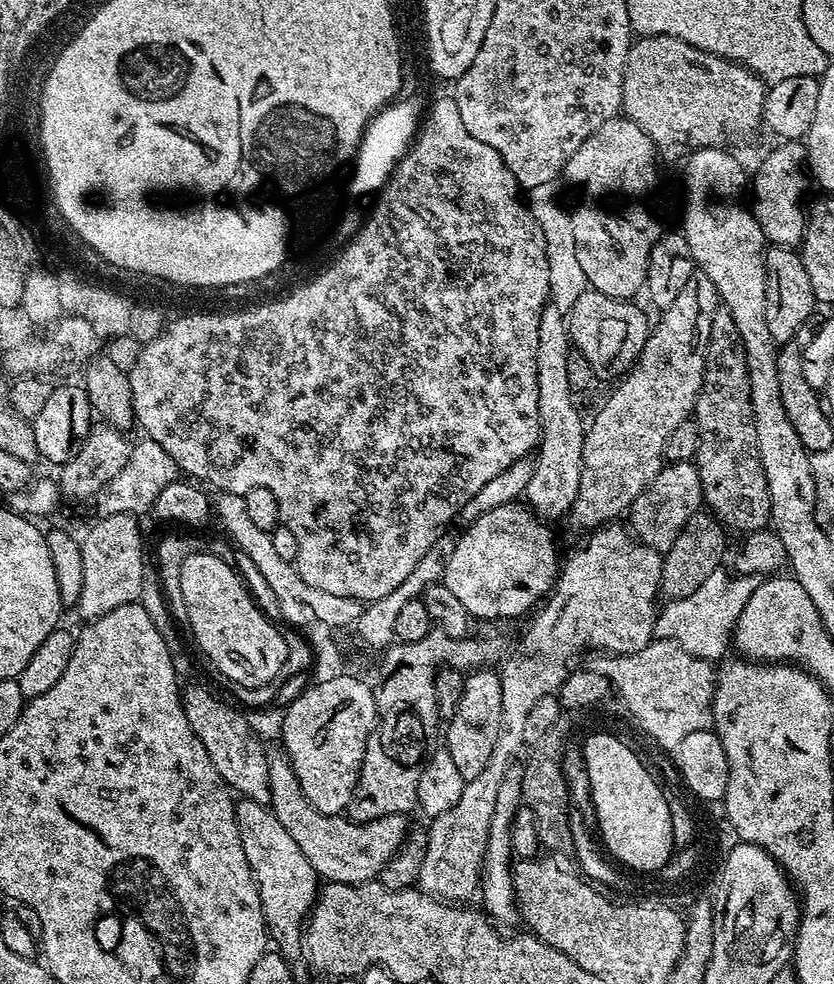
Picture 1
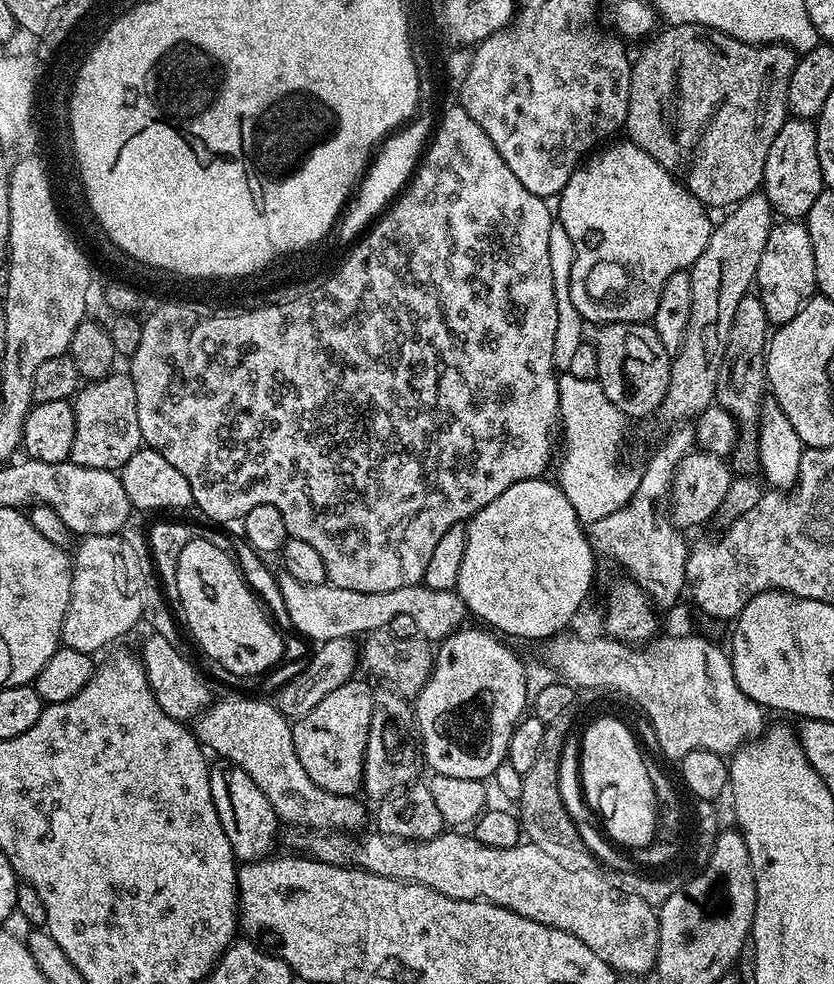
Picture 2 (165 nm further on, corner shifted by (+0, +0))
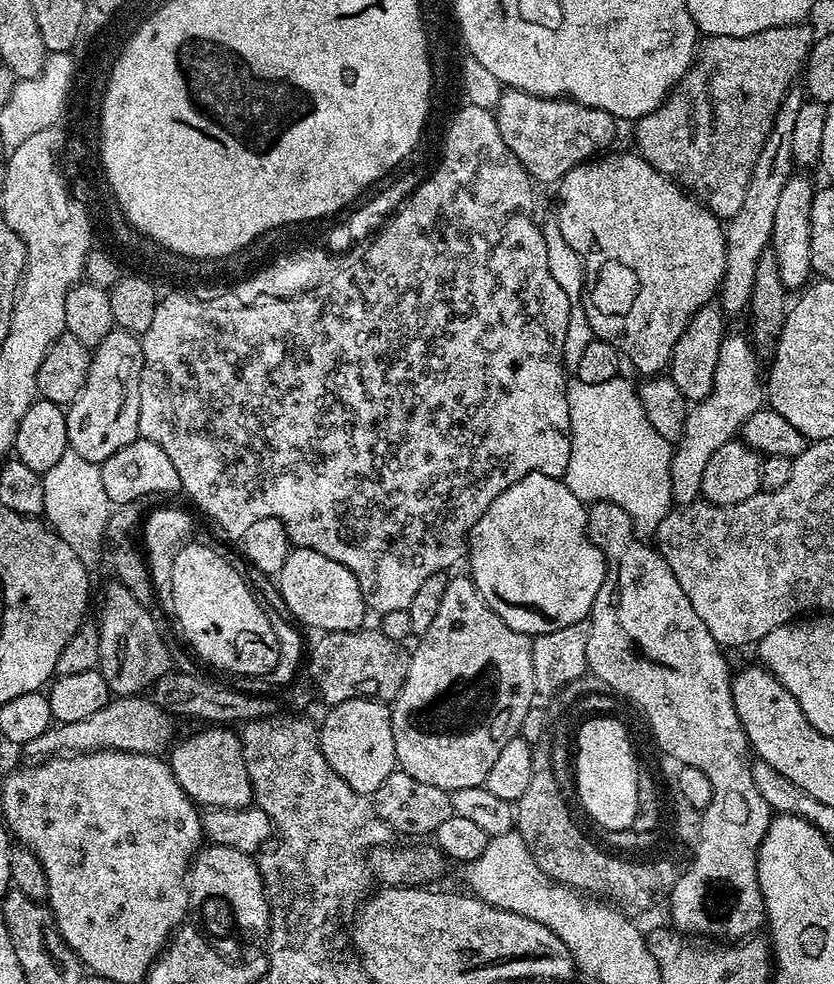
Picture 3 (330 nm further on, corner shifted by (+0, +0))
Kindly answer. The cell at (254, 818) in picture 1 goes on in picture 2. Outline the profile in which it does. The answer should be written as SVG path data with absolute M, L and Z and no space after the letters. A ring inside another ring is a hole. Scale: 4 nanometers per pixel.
M213 763L208 770L210 790L214 806L218 810L218 818L222 822L222 830L226 830L226 838L230 838L230 846L237 861L247 862L267 857L276 844L278 821L275 810L270 806L266 794L262 794L262 790L254 786L254 778L250 778L246 770L242 770L236 764L216 763Z

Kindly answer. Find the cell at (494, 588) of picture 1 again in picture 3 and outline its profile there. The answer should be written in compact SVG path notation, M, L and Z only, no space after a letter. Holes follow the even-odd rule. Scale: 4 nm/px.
M531 472L526 478L514 482L514 486L510 486L510 490L502 490L502 494L498 494L498 498L494 498L494 502L490 502L490 510L486 510L486 514L482 514L482 518L478 518L478 522L472 527L472 533L468 536L467 564L469 568L467 571L478 586L482 598L490 606L490 610L494 610L494 614L498 614L498 618L502 618L502 622L506 622L506 626L510 626L510 630L518 630L533 638L550 634L551 631L562 630L563 627L572 626L579 620L589 619L594 606L594 598L598 598L598 590L602 590L604 575L608 573L604 553L598 550L598 546L594 546L594 542L588 536L588 509L584 501L574 498L574 494L570 494L563 479L547 476L541 472Z

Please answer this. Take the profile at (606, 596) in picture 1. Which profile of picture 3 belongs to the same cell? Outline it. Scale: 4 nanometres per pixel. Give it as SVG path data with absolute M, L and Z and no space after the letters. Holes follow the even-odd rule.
M740 332L734 333L733 336L732 333L725 335L718 354L718 366L714 370L714 386L705 400L693 403L689 407L686 426L672 449L670 474L672 475L674 500L677 505L696 503L700 496L702 474L706 474L706 462L710 462L710 458L716 453L718 446L726 446L726 442L733 439L743 429L744 423L750 418L750 414L754 414L759 408L765 407L766 384L762 379L762 368L760 372L760 364L756 361L756 356L758 357L757 349L745 333L744 336Z

